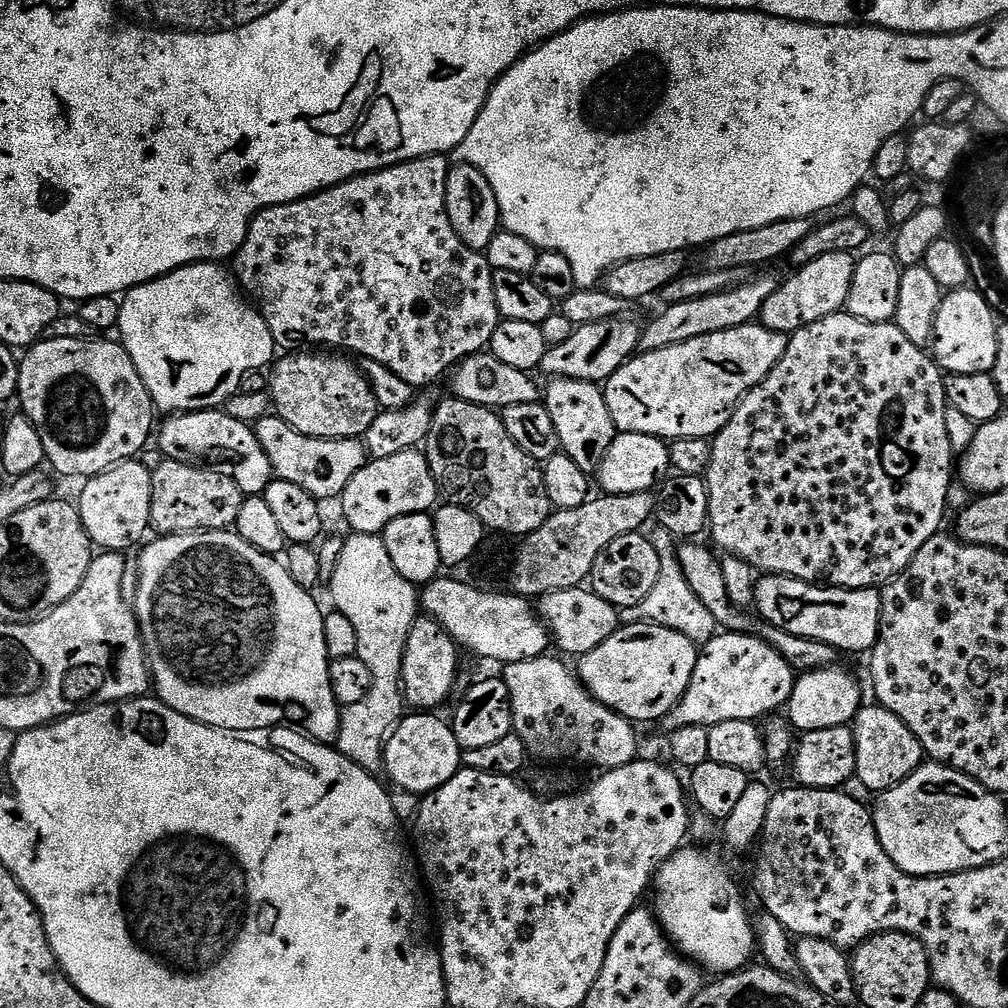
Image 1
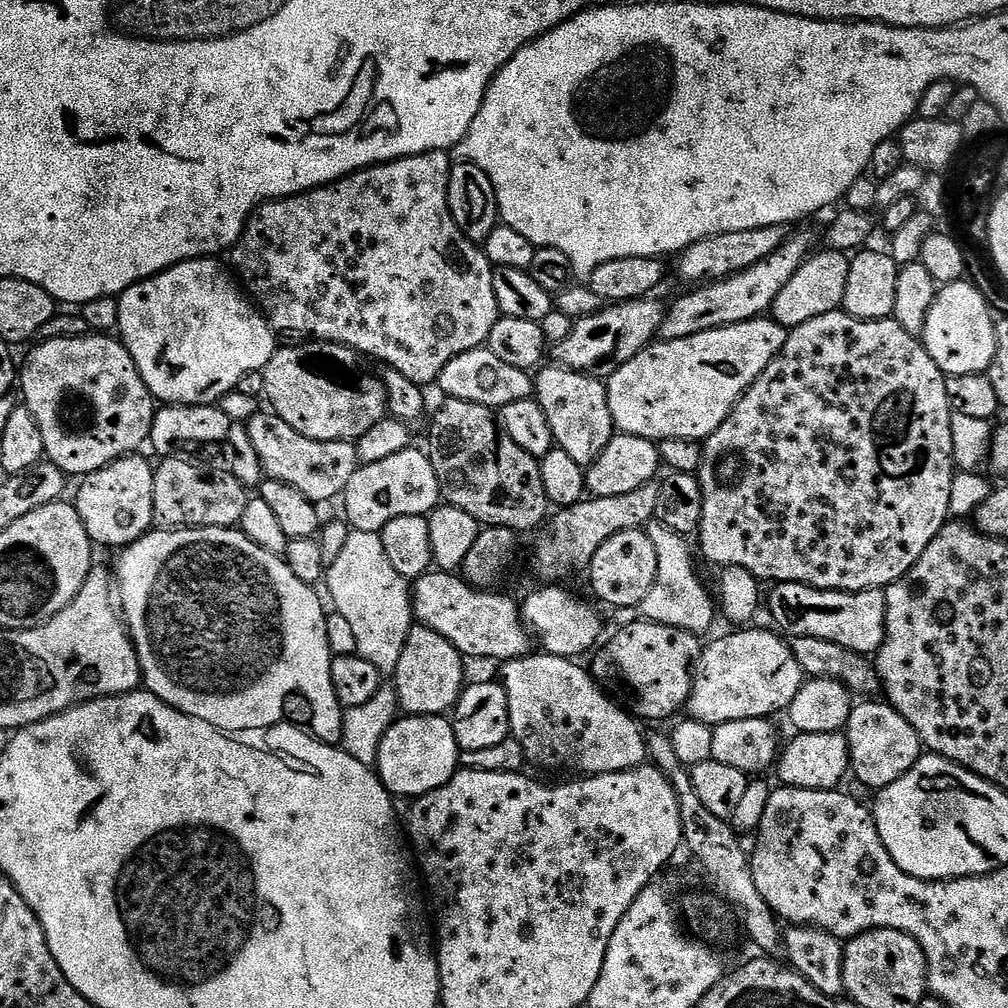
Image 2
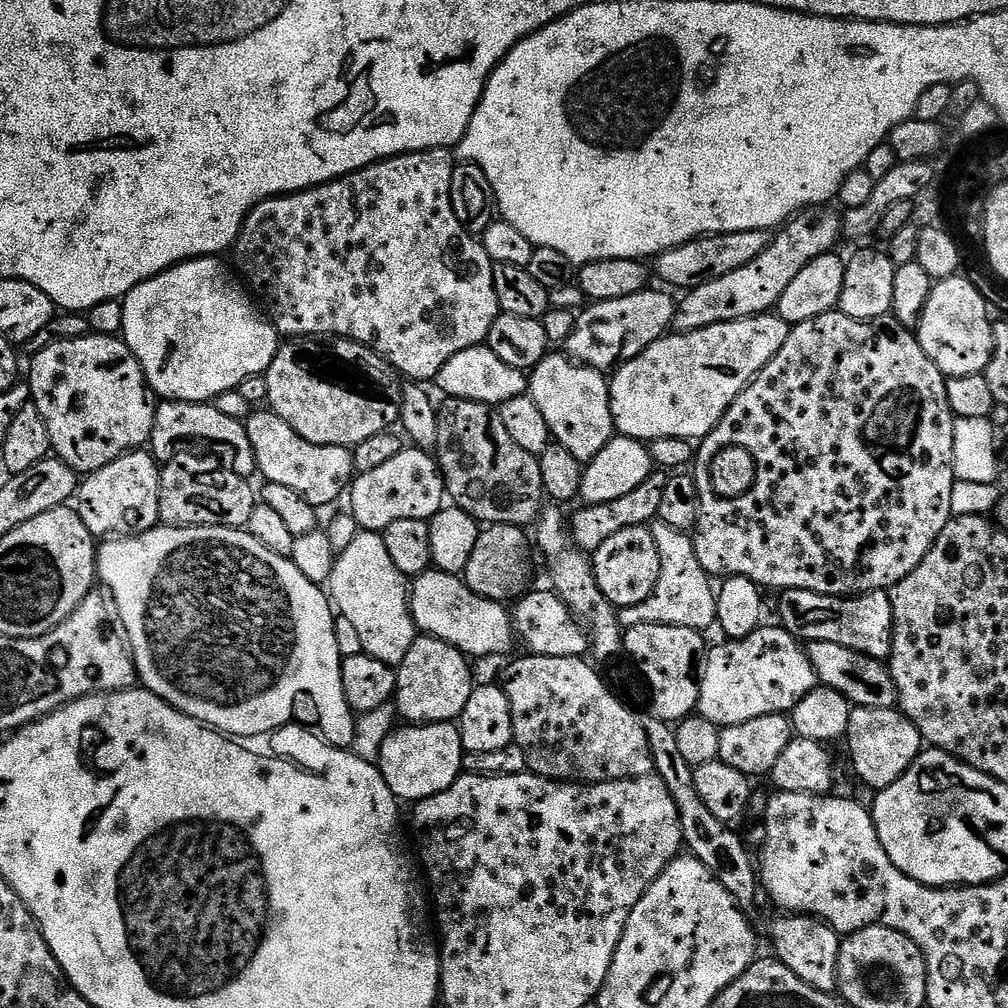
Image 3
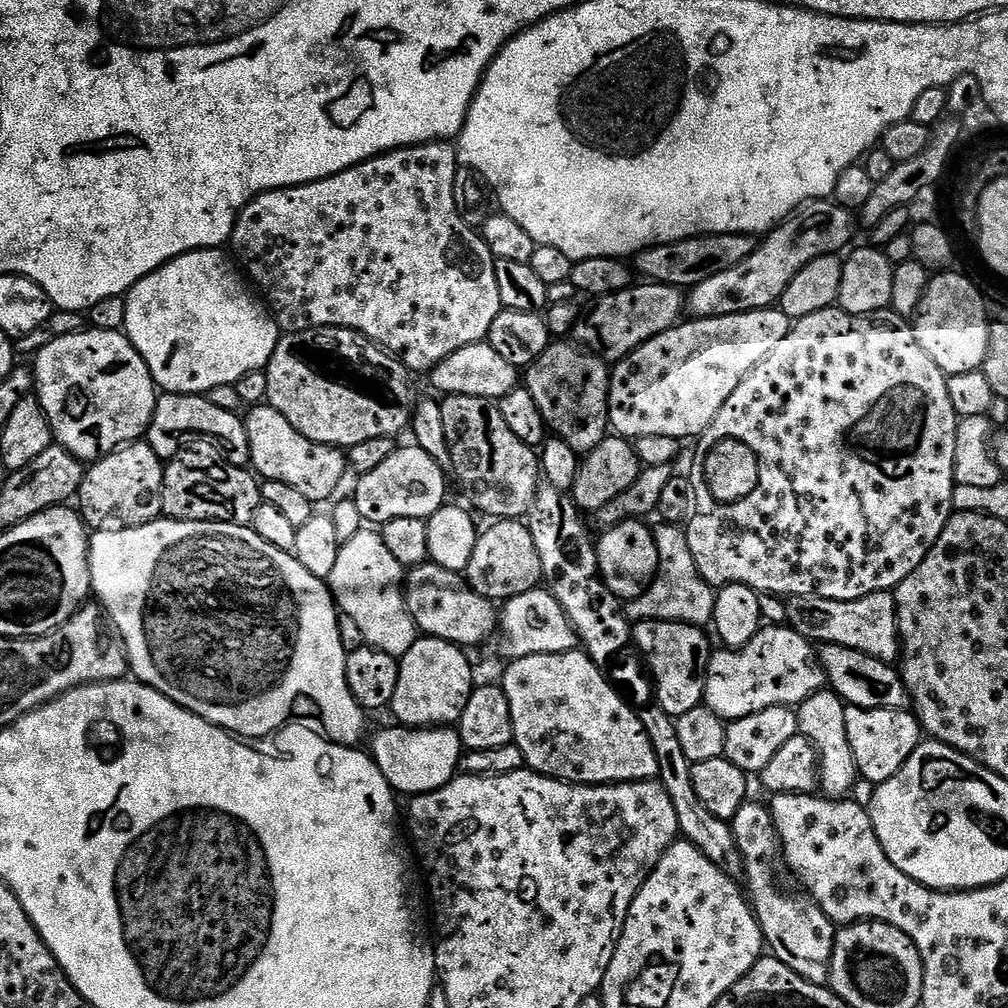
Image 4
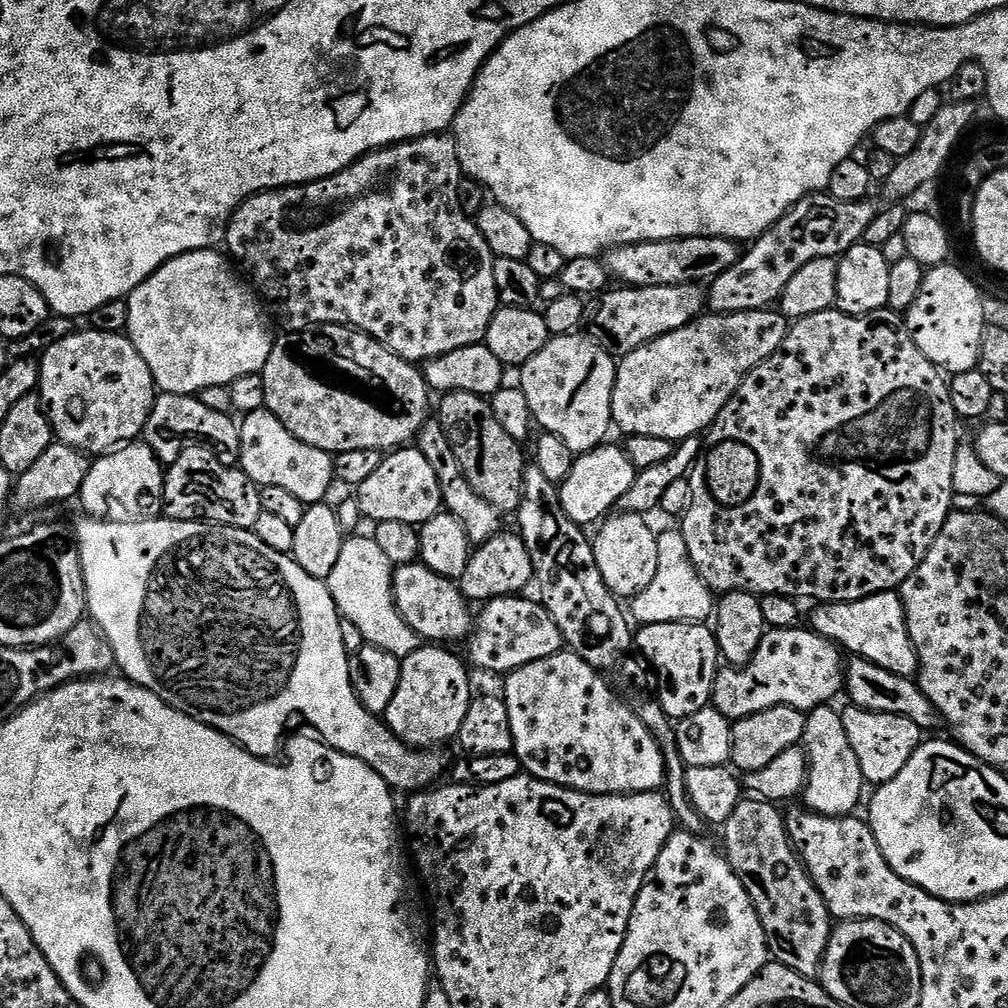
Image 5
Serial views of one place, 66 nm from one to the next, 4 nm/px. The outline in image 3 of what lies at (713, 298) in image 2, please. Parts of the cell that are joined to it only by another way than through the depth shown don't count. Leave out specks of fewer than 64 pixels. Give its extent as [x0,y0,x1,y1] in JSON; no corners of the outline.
[675,206,842,332]

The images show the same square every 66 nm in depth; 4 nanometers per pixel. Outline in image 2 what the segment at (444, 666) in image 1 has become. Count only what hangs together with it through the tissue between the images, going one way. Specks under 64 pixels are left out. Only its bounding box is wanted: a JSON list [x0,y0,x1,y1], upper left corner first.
[394,626,466,716]

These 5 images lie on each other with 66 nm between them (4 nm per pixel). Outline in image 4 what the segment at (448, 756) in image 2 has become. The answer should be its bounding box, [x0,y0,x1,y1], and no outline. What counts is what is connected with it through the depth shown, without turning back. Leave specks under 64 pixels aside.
[370,726,462,798]

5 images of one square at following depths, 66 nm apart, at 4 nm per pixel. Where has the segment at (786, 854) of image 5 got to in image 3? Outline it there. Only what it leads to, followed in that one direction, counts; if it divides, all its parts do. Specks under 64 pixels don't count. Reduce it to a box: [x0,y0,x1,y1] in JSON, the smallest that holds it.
[772,914,841,992]

